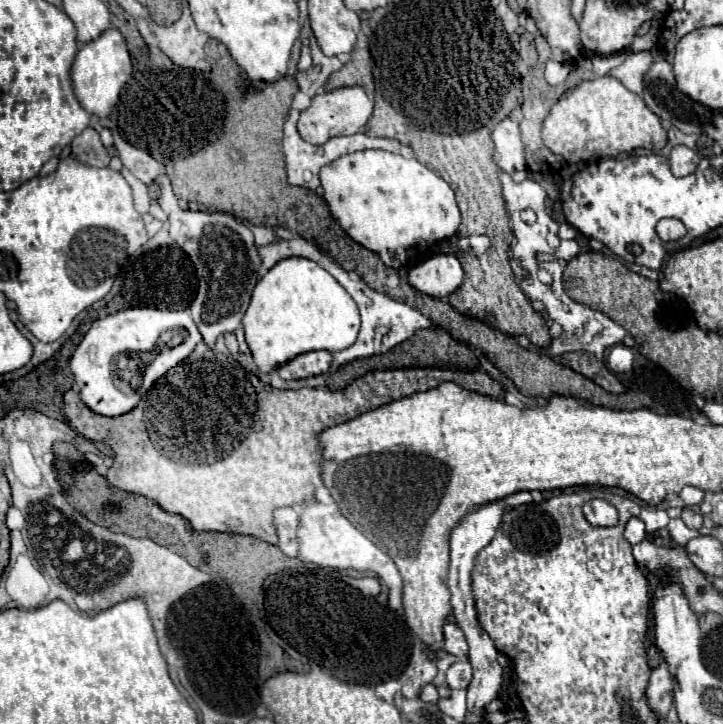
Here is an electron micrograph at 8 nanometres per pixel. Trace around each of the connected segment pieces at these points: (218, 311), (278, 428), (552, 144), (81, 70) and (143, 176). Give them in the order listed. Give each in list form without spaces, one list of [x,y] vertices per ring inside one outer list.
[[[162,172],[154,180],[154,184],[160,188],[158,204],[162,206],[164,212],[168,212],[170,224],[178,224],[172,236],[176,240],[186,238],[186,244],[178,244],[178,246],[182,246],[182,250],[190,256],[196,274],[200,274],[198,278],[202,282],[202,294],[196,294],[190,312],[200,334],[204,336],[204,342],[212,348],[214,340],[220,334],[234,332],[240,326],[242,316],[250,304],[250,294],[258,282],[258,268],[260,268],[260,256],[254,246],[254,234],[246,224],[242,224],[230,214],[182,210],[178,206],[178,198],[170,188],[168,174]]]
[[[204,342],[180,362],[158,378],[140,400],[130,416],[104,418],[84,406],[76,390],[64,394],[64,414],[70,426],[88,440],[100,440],[108,444],[116,456],[112,468],[106,472],[106,480],[126,492],[142,494],[154,500],[162,510],[184,516],[196,532],[232,532],[260,538],[268,544],[276,544],[276,530],[272,524],[272,512],[280,506],[292,506],[308,500],[318,486],[320,478],[320,446],[318,434],[324,428],[352,420],[354,416],[374,410],[382,404],[394,402],[414,392],[424,392],[438,386],[440,382],[456,382],[462,388],[504,400],[504,388],[500,382],[490,378],[486,372],[462,372],[442,368],[400,368],[400,370],[374,370],[358,378],[344,390],[328,388],[300,388],[300,390],[278,390],[270,384],[262,384],[258,376],[246,372],[236,360],[210,350]]]
[[[612,76],[580,82],[576,88],[566,90],[552,106],[542,126],[544,146],[566,162],[590,160],[600,156],[618,156],[636,148],[662,150],[668,142],[668,132],[654,112],[650,112],[644,100],[630,92],[620,80]]]
[[[116,28],[104,30],[100,38],[80,46],[74,64],[72,64],[72,86],[78,102],[88,114],[96,114],[98,118],[104,118],[110,114],[114,104],[118,102],[122,86],[128,82],[132,74],[132,60],[126,48],[124,36]]]
[[[114,134],[114,146],[118,150],[118,156],[120,156],[124,168],[128,168],[144,184],[150,184],[160,174],[160,170],[162,170],[160,162],[156,162],[148,152],[130,146],[118,134]]]

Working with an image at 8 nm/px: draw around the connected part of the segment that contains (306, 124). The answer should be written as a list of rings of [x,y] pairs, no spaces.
[[[350,86],[350,88],[338,88],[332,92],[324,92],[324,94],[314,96],[310,108],[300,112],[298,132],[306,142],[320,146],[334,136],[350,136],[350,134],[360,132],[366,126],[372,114],[372,108],[374,108],[374,102],[366,96],[362,86]]]

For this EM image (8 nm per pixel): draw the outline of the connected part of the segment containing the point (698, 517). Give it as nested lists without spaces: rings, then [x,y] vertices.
[[[684,508],[682,510],[682,520],[686,522],[688,528],[694,528],[694,530],[700,530],[702,528],[702,514],[690,510],[690,508]]]

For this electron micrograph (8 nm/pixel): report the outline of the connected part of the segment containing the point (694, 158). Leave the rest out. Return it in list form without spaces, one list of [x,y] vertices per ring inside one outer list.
[[[674,146],[672,154],[670,154],[670,170],[674,176],[688,176],[696,170],[696,166],[700,164],[700,156],[696,150],[690,150],[686,146]]]

